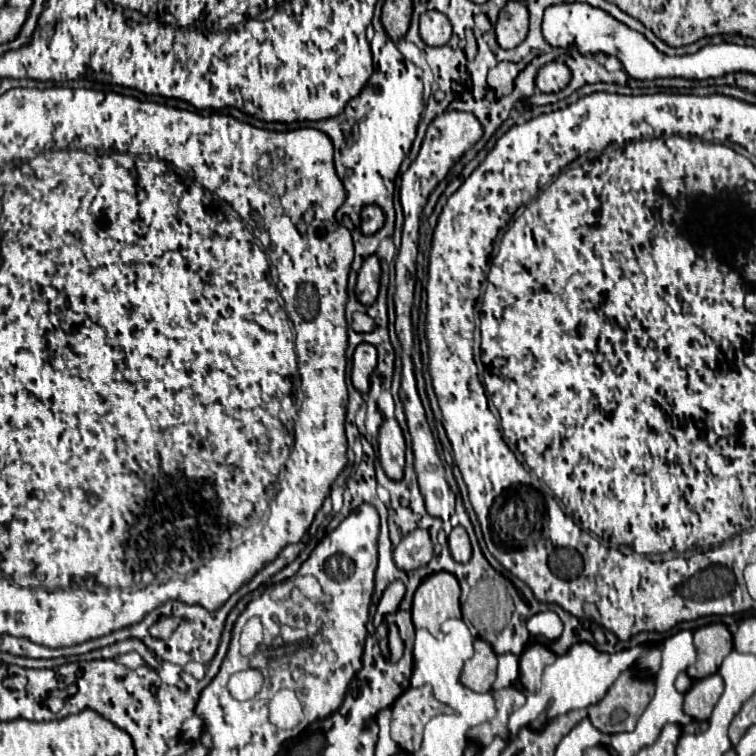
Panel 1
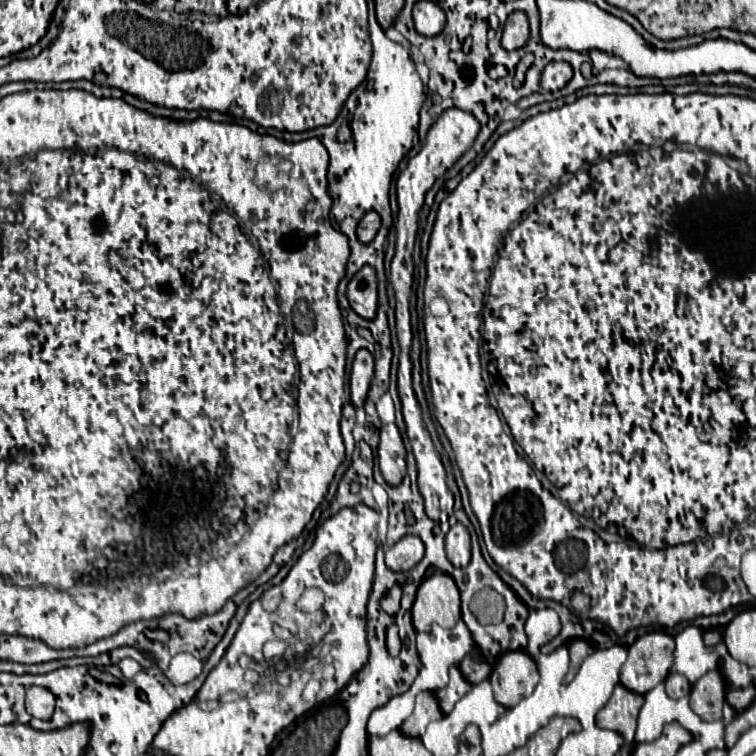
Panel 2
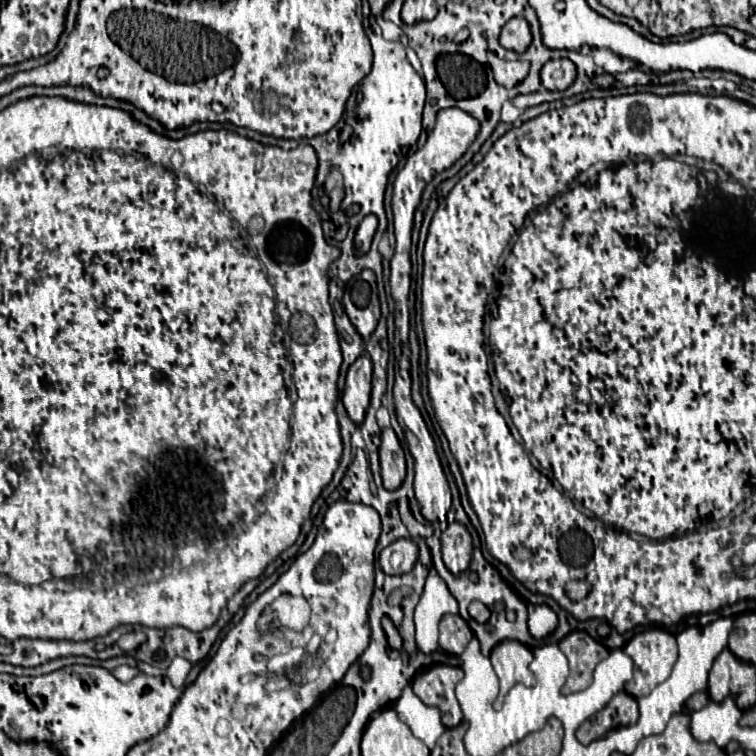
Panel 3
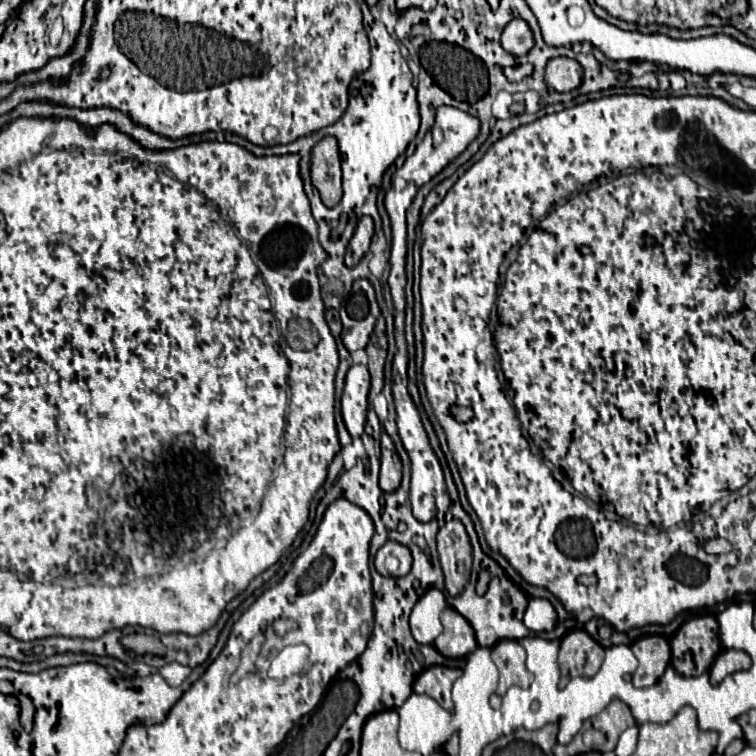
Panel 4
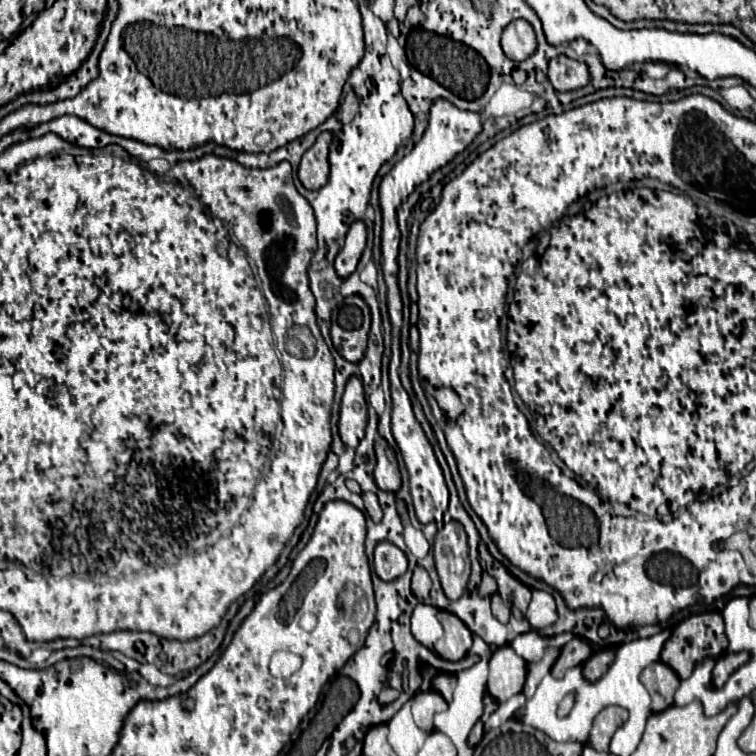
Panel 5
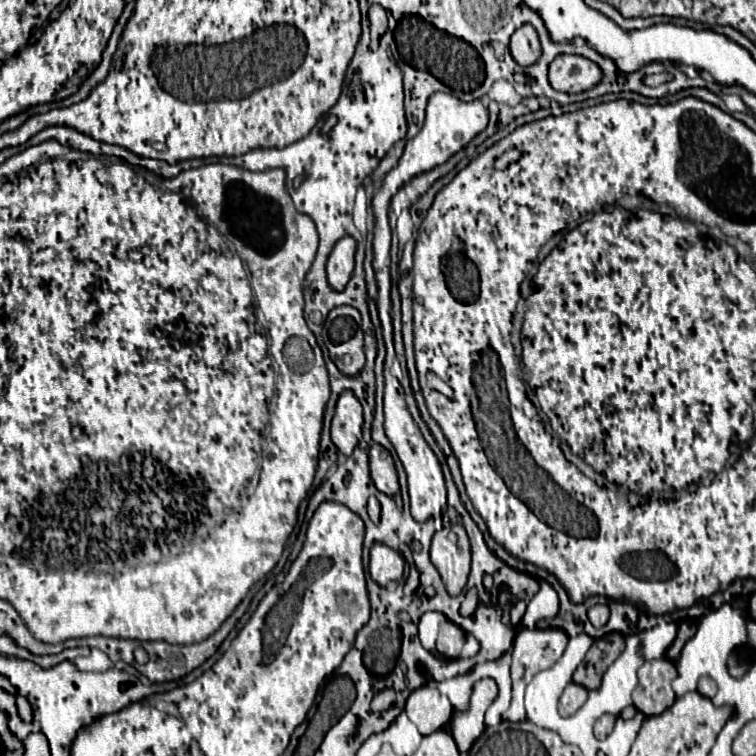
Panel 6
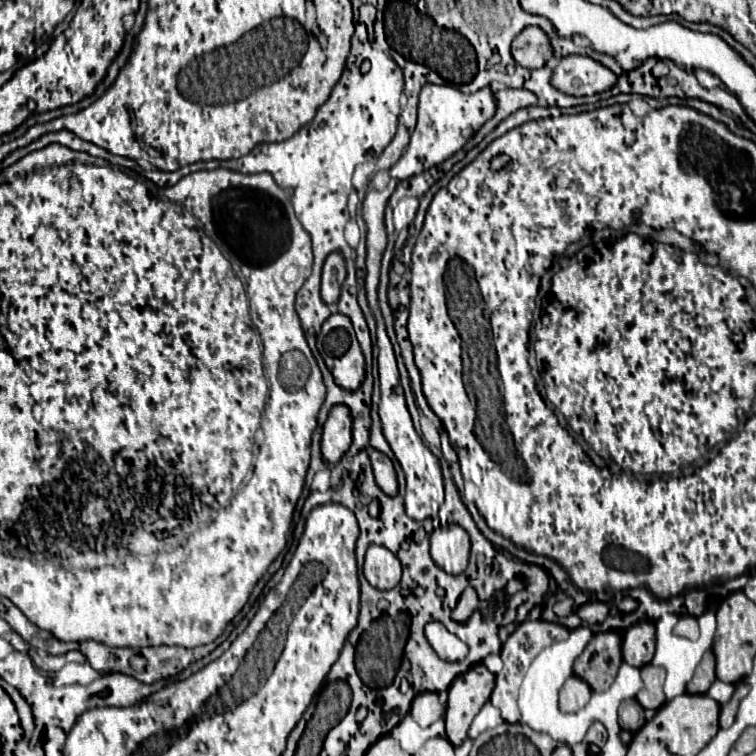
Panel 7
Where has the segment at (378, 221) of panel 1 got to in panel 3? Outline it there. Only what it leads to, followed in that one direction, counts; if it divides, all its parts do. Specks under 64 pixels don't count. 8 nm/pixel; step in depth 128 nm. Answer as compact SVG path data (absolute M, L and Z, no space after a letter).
M368 214L360 222L360 226L356 230L356 238L354 238L354 246L356 246L356 254L358 256L362 256L362 254L366 254L370 250L370 244L372 244L374 232L376 232L376 226L378 226L378 218L372 216L372 214Z

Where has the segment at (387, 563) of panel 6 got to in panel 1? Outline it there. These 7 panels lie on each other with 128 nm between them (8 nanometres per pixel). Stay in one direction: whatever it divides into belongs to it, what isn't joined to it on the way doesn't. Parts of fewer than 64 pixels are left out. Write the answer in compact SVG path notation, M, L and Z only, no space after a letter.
M424 528L412 530L404 540L394 548L394 562L400 570L416 570L432 560L432 540Z

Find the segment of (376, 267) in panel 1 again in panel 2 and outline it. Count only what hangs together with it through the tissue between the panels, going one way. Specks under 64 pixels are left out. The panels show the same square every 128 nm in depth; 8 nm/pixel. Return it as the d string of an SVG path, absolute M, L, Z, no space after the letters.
M372 266L360 268L360 272L356 272L356 276L348 282L348 302L358 316L374 318L378 308L378 294L376 270Z

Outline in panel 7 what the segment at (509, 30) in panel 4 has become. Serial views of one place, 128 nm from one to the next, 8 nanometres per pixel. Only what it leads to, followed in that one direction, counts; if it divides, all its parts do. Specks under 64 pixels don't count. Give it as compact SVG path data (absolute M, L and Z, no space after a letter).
M528 26L514 38L512 56L524 68L542 68L552 58L552 46L538 26Z

